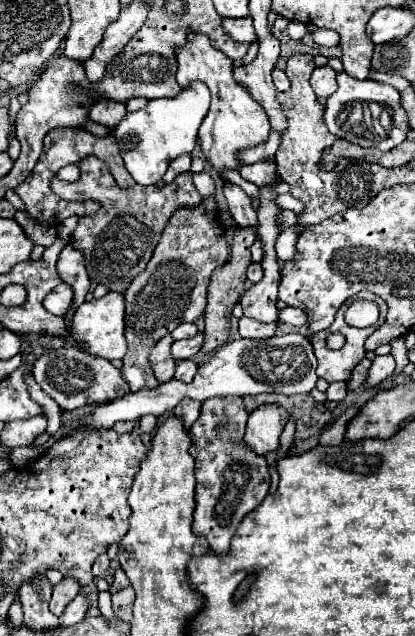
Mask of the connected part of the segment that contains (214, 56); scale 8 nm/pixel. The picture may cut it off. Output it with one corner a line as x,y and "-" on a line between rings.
189,32
189,40
175,50
175,58
177,58
177,82
181,88
187,88
191,80
201,80
211,90
211,110
199,128
201,150
205,152
205,156
209,158
217,172
221,172
221,168
241,168
237,152
259,146
269,136
269,118
263,106
251,98
247,88
235,82
233,60
227,58
223,52
215,50
205,34

